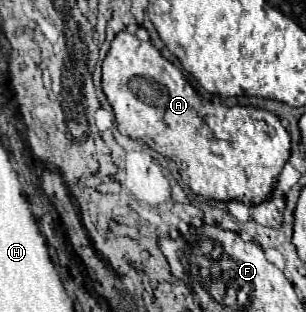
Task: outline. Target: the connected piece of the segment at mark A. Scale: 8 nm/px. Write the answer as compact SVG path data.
M122 31L112 39L108 55L102 61L102 89L114 109L118 131L172 159L184 177L182 181L200 197L216 201L240 199L248 205L262 203L276 187L282 165L290 157L290 135L274 113L260 107L228 107L212 101L206 105L176 65L166 61L150 41L140 41L132 33Z

